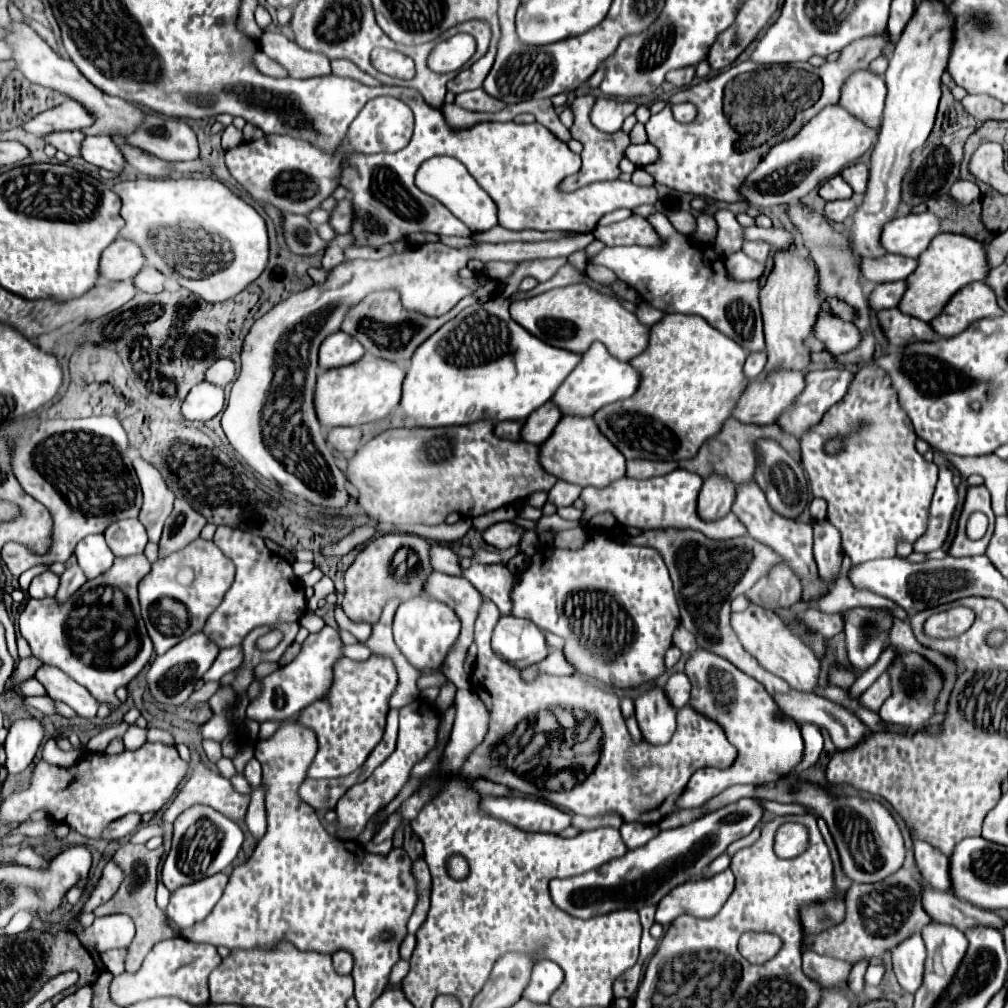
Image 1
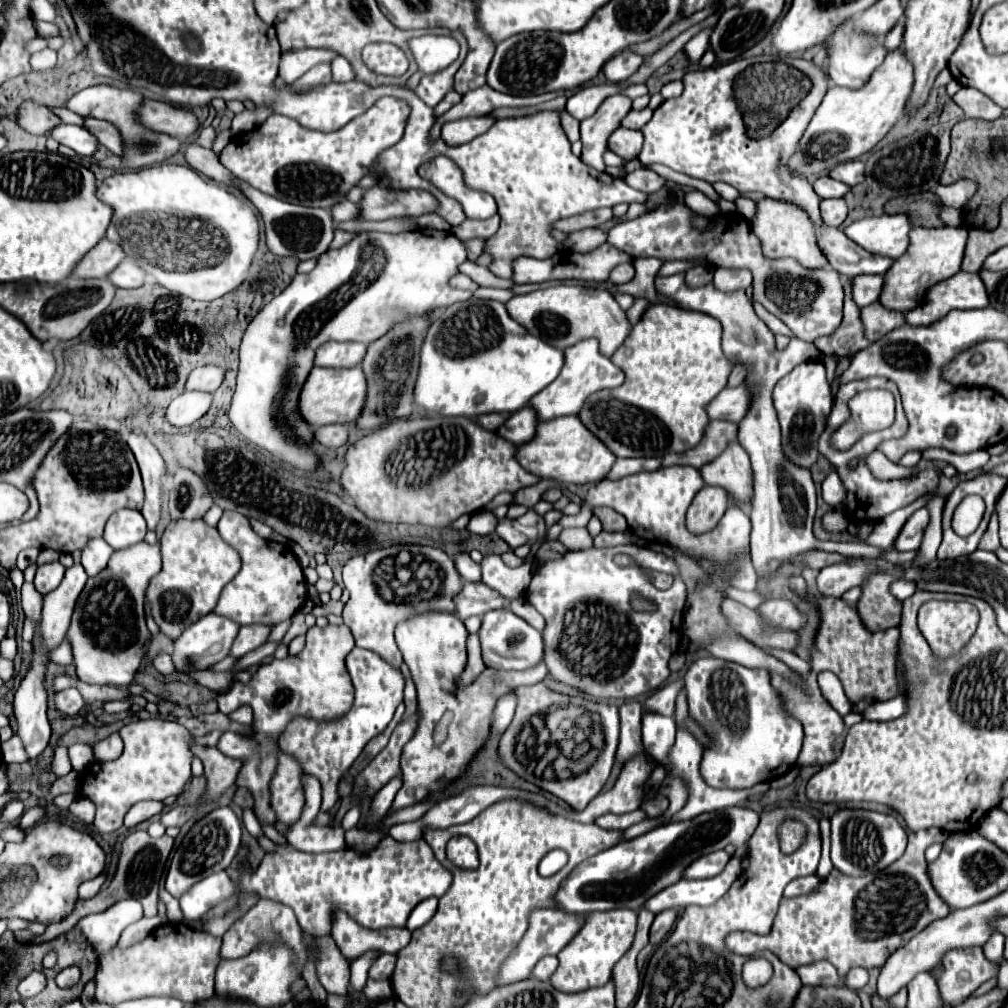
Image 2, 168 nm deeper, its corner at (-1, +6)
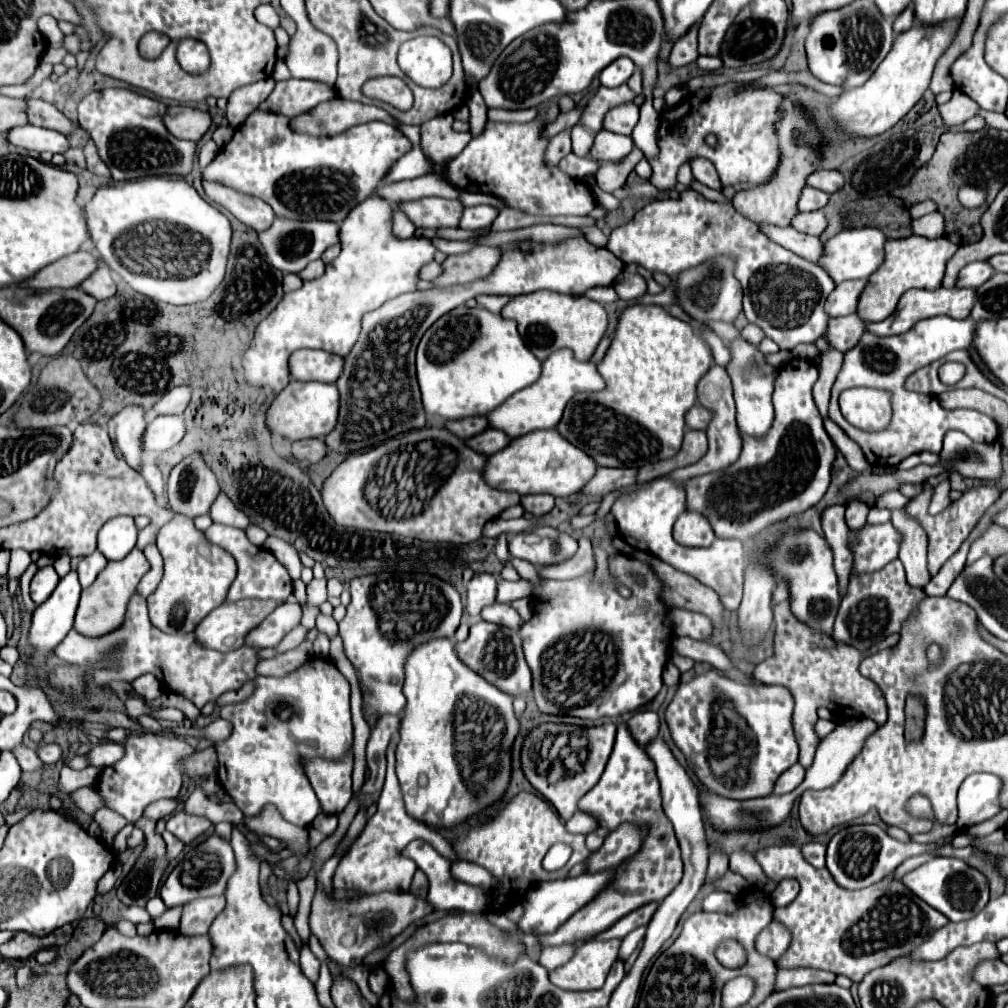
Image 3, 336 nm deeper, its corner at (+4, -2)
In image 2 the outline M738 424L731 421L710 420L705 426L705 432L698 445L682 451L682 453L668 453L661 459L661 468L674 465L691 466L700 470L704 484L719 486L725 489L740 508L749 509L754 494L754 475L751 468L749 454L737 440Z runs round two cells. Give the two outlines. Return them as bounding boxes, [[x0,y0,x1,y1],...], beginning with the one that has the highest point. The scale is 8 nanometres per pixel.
[[661,420,738,470],[701,440,754,509]]

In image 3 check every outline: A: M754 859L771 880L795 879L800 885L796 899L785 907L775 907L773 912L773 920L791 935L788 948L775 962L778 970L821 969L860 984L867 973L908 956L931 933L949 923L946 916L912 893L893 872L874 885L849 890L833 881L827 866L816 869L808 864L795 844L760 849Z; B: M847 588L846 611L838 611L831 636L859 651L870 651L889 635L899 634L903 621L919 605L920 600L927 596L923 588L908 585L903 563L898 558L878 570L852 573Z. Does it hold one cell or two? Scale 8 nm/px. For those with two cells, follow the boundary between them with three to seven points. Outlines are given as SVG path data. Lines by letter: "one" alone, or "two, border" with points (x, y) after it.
A: one
B: one

